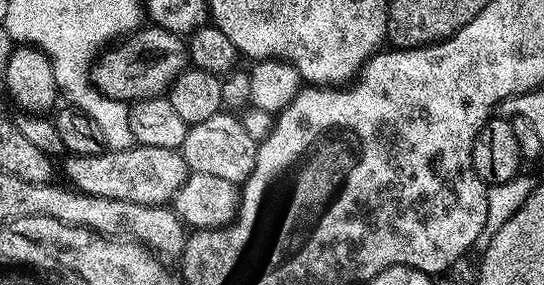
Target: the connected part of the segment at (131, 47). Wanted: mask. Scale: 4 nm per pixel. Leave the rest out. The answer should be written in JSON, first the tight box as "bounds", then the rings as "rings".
{"bounds":[90,26,188,100],"rings":[[[141,26],[97,55],[92,62],[90,81],[98,92],[112,100],[148,100],[152,96],[164,96],[188,63],[186,44],[181,37],[155,26]]]}

